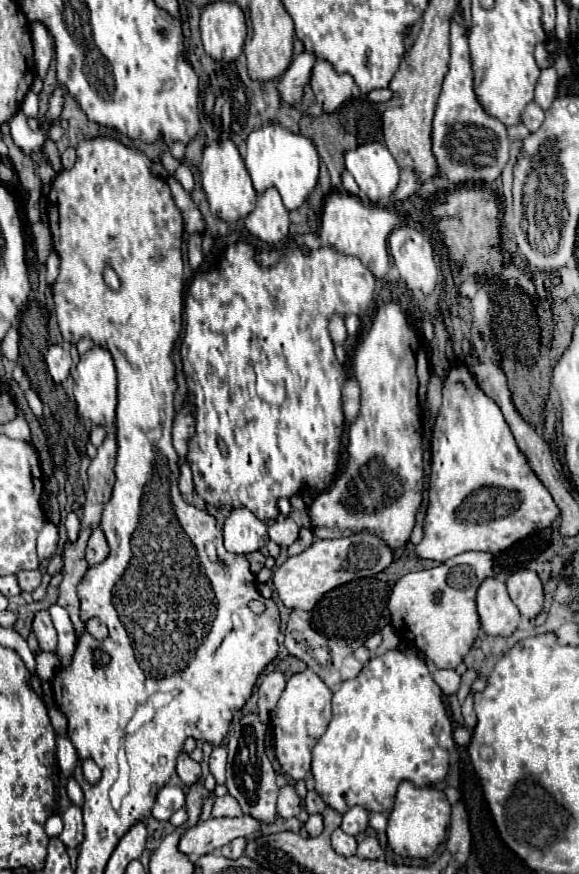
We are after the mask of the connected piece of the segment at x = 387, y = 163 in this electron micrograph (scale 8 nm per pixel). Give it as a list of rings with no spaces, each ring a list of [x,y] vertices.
[[[364,143],[346,153],[346,169],[372,203],[388,201],[398,185],[400,167],[384,143]]]

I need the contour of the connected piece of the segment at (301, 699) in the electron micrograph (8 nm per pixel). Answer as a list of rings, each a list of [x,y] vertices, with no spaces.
[[[306,669],[302,673],[294,673],[286,681],[286,689],[282,691],[282,695],[278,699],[274,715],[270,717],[272,731],[274,731],[276,759],[282,767],[282,771],[288,777],[292,777],[294,781],[304,779],[306,773],[310,771],[312,747],[324,735],[324,731],[332,719],[330,699],[332,699],[332,693],[326,687],[326,683],[312,669]]]

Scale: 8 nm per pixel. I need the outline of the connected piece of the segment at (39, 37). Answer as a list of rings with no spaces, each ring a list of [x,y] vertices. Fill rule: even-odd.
[[[32,23],[33,56],[40,77],[46,77],[52,61],[52,39],[42,23]]]

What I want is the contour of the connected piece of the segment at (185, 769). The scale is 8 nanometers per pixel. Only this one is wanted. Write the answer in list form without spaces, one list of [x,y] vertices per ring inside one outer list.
[[[182,753],[178,757],[178,777],[180,781],[184,781],[186,785],[194,785],[202,779],[202,767],[200,763],[196,763],[194,759],[190,759],[186,753]]]

